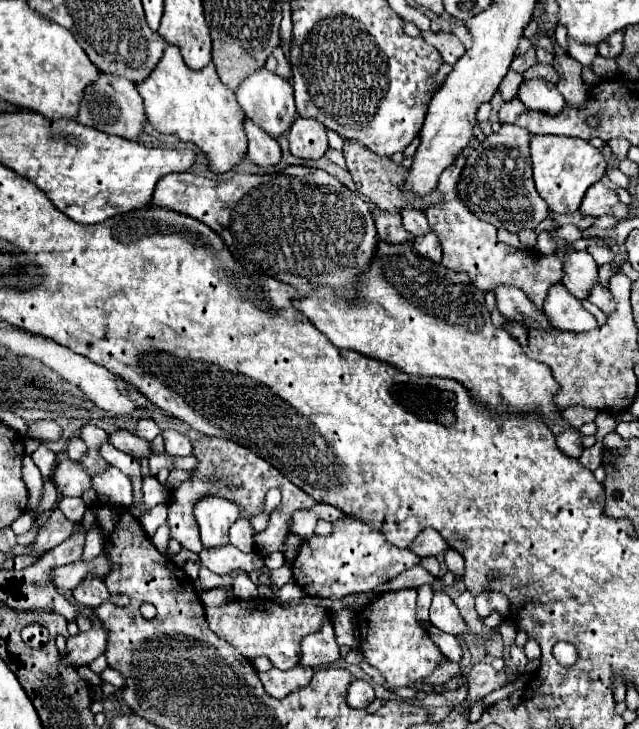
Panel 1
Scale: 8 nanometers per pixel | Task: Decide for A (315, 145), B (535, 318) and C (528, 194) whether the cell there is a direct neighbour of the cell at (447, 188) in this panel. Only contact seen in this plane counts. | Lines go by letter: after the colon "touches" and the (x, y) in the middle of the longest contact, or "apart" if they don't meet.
A: apart
B: touches (521, 291)
C: touches (467, 206)

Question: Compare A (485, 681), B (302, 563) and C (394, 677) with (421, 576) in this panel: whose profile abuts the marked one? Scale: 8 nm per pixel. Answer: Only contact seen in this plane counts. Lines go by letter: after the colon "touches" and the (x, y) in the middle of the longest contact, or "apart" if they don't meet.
A: apart
B: touches (401, 573)
C: touches (399, 589)

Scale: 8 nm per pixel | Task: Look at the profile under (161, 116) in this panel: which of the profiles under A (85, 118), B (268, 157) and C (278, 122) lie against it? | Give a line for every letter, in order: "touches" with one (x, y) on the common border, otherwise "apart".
A: touches (143, 102)
B: touches (246, 136)
C: touches (240, 105)

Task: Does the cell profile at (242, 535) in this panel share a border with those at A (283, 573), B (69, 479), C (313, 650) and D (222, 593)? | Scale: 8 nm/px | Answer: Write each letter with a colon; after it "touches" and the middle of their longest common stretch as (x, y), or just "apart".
A: apart
B: apart
C: apart
D: apart

